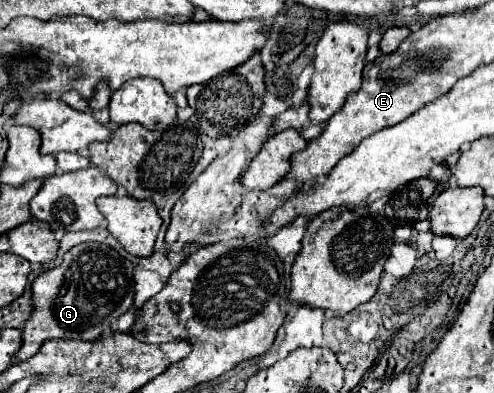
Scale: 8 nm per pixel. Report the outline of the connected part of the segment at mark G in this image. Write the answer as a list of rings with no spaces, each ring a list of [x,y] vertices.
[[[104,243],[76,245],[64,253],[62,265],[38,275],[32,283],[34,313],[24,325],[18,359],[28,359],[48,339],[94,341],[134,303],[134,265]]]

